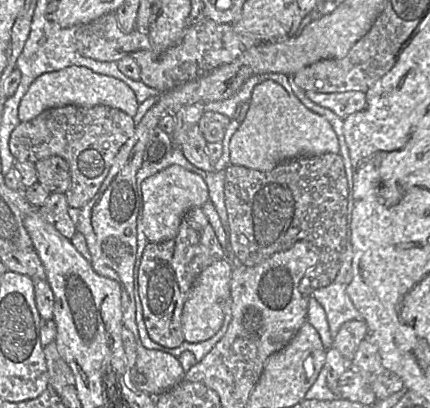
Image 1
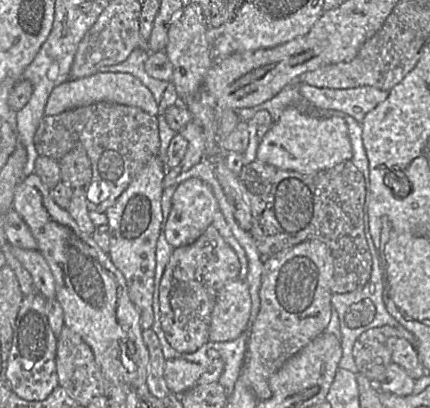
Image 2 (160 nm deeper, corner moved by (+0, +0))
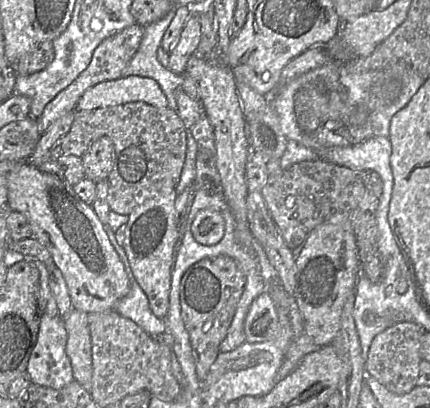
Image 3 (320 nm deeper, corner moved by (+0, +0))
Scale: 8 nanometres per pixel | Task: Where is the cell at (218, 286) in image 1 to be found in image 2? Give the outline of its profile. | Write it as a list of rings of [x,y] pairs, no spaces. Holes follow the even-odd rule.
[[[237,278],[218,293],[211,314],[209,341],[233,340],[245,335],[250,323],[253,299],[247,281]]]

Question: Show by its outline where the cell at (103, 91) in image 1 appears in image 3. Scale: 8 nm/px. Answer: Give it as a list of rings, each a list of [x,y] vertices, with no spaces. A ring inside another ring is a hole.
[[[131,75],[103,81],[90,87],[83,93],[74,111],[118,106],[130,102],[144,102],[158,108],[168,107],[166,95],[157,81]]]

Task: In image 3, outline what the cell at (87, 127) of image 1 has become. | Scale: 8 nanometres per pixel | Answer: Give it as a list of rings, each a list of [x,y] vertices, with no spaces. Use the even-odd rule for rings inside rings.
[[[130,102],[74,113],[69,132],[58,141],[58,146],[49,151],[46,161],[55,161],[60,155],[82,157],[97,139],[109,137],[114,144],[114,156],[106,181],[107,202],[112,212],[128,216],[146,201],[176,190],[186,161],[190,132],[174,109]]]

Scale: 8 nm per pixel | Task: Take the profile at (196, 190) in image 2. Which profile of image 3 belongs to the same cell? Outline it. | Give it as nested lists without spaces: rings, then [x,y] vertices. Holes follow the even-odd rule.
[[[212,209],[199,211],[192,221],[191,233],[199,244],[211,246],[219,243],[225,233],[222,212]]]

